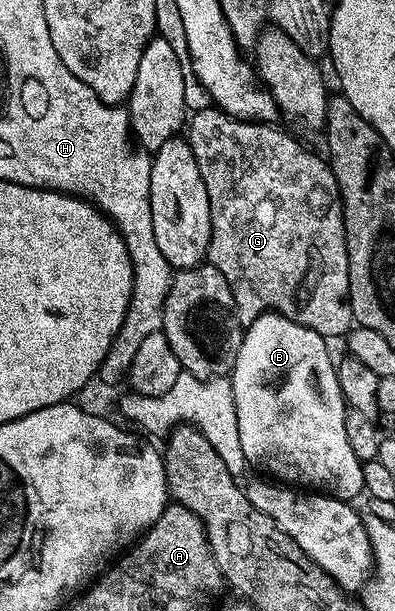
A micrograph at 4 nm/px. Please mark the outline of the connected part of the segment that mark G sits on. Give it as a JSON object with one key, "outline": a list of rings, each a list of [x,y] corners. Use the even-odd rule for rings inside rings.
{"outline":[[[212,105],[194,112],[185,127],[185,138],[191,144],[193,157],[199,166],[201,181],[205,181],[205,193],[209,197],[209,213],[211,214],[211,240],[207,250],[210,266],[215,267],[225,277],[229,289],[233,293],[235,312],[239,314],[239,322],[246,325],[252,323],[258,315],[278,313],[293,321],[305,324],[319,335],[346,336],[353,326],[351,318],[351,302],[349,301],[349,257],[345,241],[345,225],[343,224],[343,202],[339,199],[339,186],[336,185],[328,160],[322,154],[314,155],[306,151],[293,136],[290,130],[282,131],[279,127],[271,127],[267,121],[252,121],[250,119],[235,119],[226,115],[218,107]]]}

